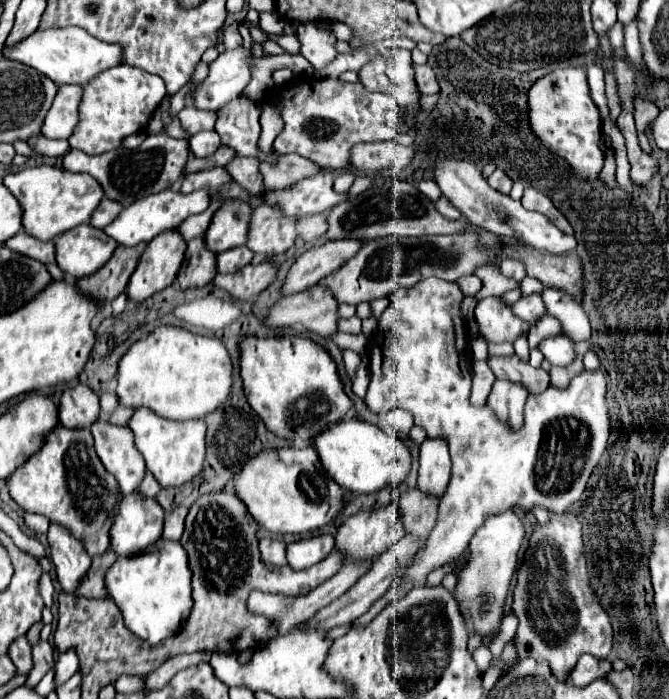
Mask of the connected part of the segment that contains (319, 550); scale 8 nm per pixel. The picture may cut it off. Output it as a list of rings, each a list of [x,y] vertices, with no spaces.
[[[320,535],[304,541],[296,541],[288,545],[288,565],[292,569],[306,569],[326,559],[334,549],[332,535]]]

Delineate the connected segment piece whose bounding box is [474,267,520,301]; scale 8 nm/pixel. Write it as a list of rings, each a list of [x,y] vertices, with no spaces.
[[[478,267],[478,271],[474,273],[482,279],[482,289],[476,293],[478,301],[486,298],[484,296],[498,296],[520,287],[514,279],[506,279],[500,271],[486,271],[486,267]]]

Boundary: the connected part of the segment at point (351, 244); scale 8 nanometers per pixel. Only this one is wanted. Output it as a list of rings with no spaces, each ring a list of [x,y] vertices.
[[[356,239],[326,241],[320,247],[314,245],[292,263],[280,289],[282,295],[294,295],[318,285],[318,279],[322,279],[322,275],[330,275],[330,271],[350,259],[358,247],[362,247],[362,243]]]

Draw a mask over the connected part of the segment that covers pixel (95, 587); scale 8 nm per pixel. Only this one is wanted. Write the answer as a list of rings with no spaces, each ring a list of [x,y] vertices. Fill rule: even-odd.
[[[108,551],[106,555],[100,555],[98,559],[92,559],[92,567],[86,575],[86,579],[82,581],[82,585],[78,587],[80,597],[108,597],[106,591],[106,571],[112,567],[112,563],[116,561],[116,553]]]

